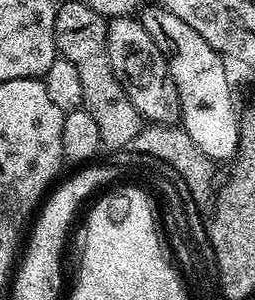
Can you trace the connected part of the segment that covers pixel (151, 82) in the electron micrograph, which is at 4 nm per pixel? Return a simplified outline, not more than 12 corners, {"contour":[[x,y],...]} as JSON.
{"contour":[[142,20],[107,21],[113,75],[144,122],[180,120],[167,64]]}

